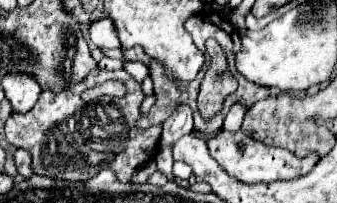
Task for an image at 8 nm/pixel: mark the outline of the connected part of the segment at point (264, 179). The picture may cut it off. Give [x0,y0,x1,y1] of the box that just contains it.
[208,131,318,183]

